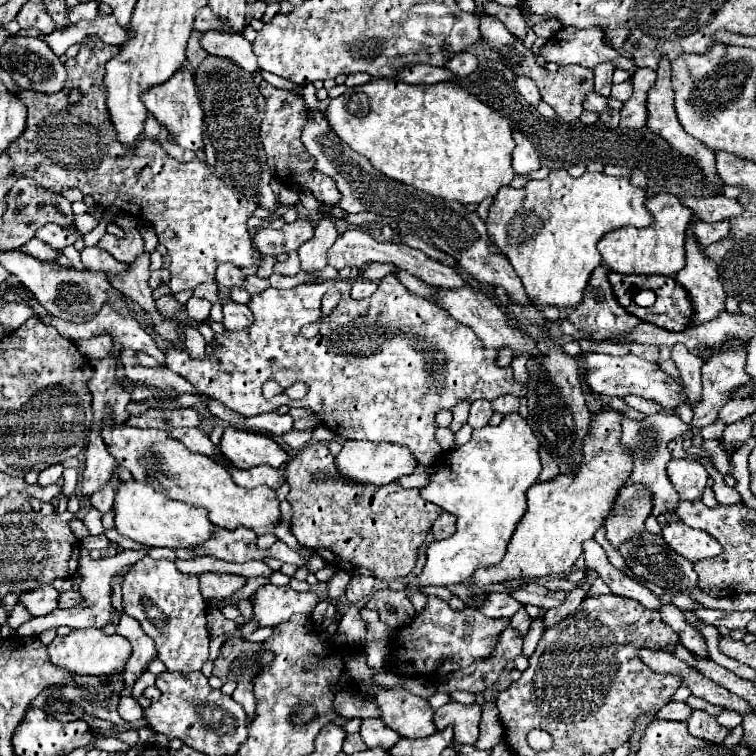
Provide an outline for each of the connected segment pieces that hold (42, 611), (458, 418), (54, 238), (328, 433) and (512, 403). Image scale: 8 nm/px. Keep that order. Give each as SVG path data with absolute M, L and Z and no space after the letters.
M45 586L21 594L19 604L23 604L31 616L45 616L57 608L57 596L59 592L53 586Z
M459 402L457 408L453 408L453 422L451 422L451 430L457 432L457 428L461 428L461 424L467 422L467 410L469 410L471 402Z
M47 224L47 226L43 226L43 228L37 230L35 238L43 240L45 244L49 244L55 250L61 250L65 246L71 246L77 238L81 238L81 234L79 232L73 232L69 228L57 226L57 224Z
M318 425L316 428L312 431L312 437L313 439L317 441L331 441L332 439L335 440L335 436L339 436L338 434L335 434L332 430L329 430L329 428L324 427L323 425Z
M501 396L501 398L495 398L491 404L493 404L493 410L495 412L509 414L509 412L517 412L519 398L517 396Z

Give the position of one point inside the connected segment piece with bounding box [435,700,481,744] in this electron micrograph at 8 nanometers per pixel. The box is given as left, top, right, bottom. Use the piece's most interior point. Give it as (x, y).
(463, 718)

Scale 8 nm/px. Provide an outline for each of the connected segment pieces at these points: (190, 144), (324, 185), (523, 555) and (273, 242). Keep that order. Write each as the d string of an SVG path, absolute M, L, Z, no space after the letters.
M187 68L177 70L177 74L173 74L173 78L169 78L169 82L151 88L145 96L141 96L145 108L149 114L153 114L157 118L157 122L161 126L167 128L169 136L173 138L173 142L181 148L187 150L201 150L205 148L203 144L203 108L199 104L199 96L195 92L195 84L193 84L193 72Z
M265 80L259 84L259 90L267 100L265 118L261 122L261 134L259 136L261 136L263 148L267 154L267 166L271 168L273 178L277 182L281 182L283 186L289 186L295 190L309 190L323 204L339 206L341 192L337 190L333 178L329 178L327 174L317 170L313 156L305 150L305 146L299 140L303 134L303 126L307 122L307 108L305 108L303 96L289 92L289 90L277 90L271 84L267 84Z
M603 410L593 418L589 436L583 446L583 464L573 476L559 474L549 482L535 482L527 490L527 512L517 524L517 530L507 546L505 558L491 568L481 568L473 574L473 584L487 588L509 580L537 580L545 576L561 576L571 570L581 556L583 540L593 538L605 516L611 512L617 490L627 482L633 468L629 452L619 442L621 416L613 410Z
M295 220L291 224L285 224L279 230L273 228L261 228L253 242L255 248L263 256L277 256L277 254L289 254L295 252L305 240L313 236L313 226L309 220Z

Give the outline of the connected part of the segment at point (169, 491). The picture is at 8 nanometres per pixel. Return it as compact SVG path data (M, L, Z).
M111 420L105 422L103 440L109 446L109 452L117 460L119 466L127 468L137 482L145 482L153 486L157 492L167 494L173 500L181 500L193 506L203 506L209 510L209 520L215 526L235 530L245 526L253 530L257 536L275 534L277 522L281 522L281 510L275 490L269 486L259 486L247 490L233 482L229 470L215 462L213 458L205 458L203 454L195 454L187 450L181 442L173 440L165 430L139 430L129 428L125 424L111 426Z

